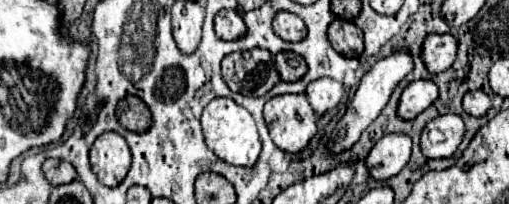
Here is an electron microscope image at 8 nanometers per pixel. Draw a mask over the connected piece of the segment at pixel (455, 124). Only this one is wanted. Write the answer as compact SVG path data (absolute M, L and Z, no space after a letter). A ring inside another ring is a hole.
M449 113L449 115L435 117L433 121L427 123L427 127L421 133L421 151L429 159L451 157L457 151L459 143L463 141L463 135L465 135L465 123L463 123L463 119L459 115ZM431 129L439 129L443 133L443 141L433 143L429 139Z

